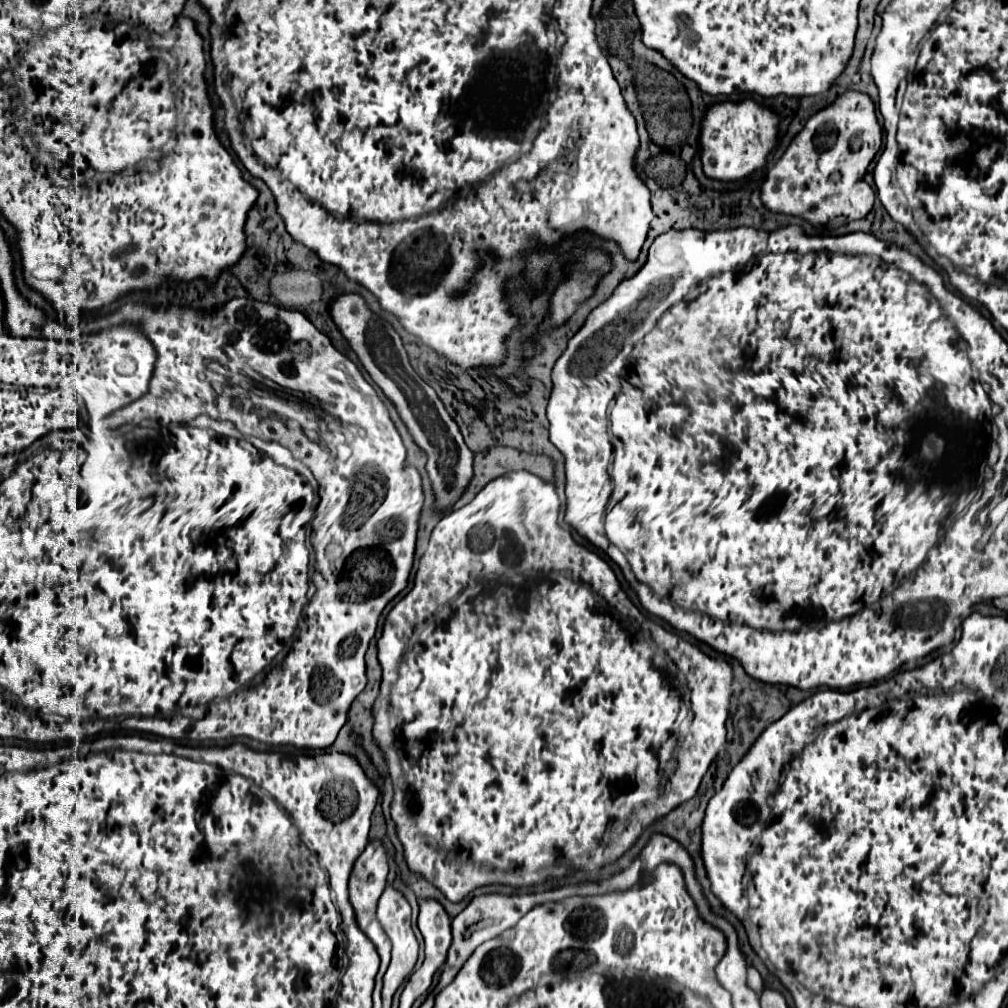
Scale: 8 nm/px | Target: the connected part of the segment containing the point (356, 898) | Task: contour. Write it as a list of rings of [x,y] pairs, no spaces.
[[[371,841],[365,851],[359,855],[359,859],[355,861],[355,867],[353,867],[353,873],[351,873],[351,879],[349,879],[349,899],[351,899],[351,905],[355,909],[355,915],[357,915],[357,923],[361,927],[361,931],[373,941],[373,945],[377,947],[377,953],[381,957],[381,969],[379,969],[379,975],[377,975],[377,989],[375,989],[375,1003],[381,1001],[381,995],[379,995],[379,987],[381,987],[381,977],[389,965],[389,953],[391,953],[391,941],[387,937],[387,933],[383,931],[381,923],[377,921],[375,917],[375,911],[377,911],[377,901],[385,889],[385,883],[387,883],[387,849],[381,841]]]

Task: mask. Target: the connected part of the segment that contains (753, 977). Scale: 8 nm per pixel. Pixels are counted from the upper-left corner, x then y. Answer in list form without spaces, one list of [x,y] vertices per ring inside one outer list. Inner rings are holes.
[[[749,967],[749,971],[747,971],[747,983],[749,983],[749,987],[755,993],[763,991],[763,981],[761,981],[761,975],[759,975],[759,971],[755,967]]]

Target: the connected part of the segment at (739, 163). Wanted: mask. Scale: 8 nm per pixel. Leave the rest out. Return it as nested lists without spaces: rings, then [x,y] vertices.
[[[743,99],[739,103],[721,101],[709,105],[701,121],[701,137],[699,137],[703,173],[709,179],[725,183],[749,177],[757,169],[765,167],[767,157],[777,147],[777,135],[779,135],[779,115],[753,99]]]

